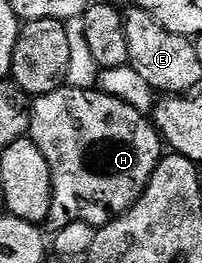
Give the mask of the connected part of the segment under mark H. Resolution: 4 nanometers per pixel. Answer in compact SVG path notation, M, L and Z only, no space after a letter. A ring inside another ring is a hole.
M65 85L56 92L48 92L48 96L33 99L28 137L38 145L40 152L44 152L44 160L48 160L52 180L48 219L51 231L73 222L87 222L97 228L119 218L125 210L132 208L132 204L136 204L136 200L140 200L164 153L162 135L154 129L153 121L147 115L132 108L132 104L116 96L108 96L97 88L78 89Z

